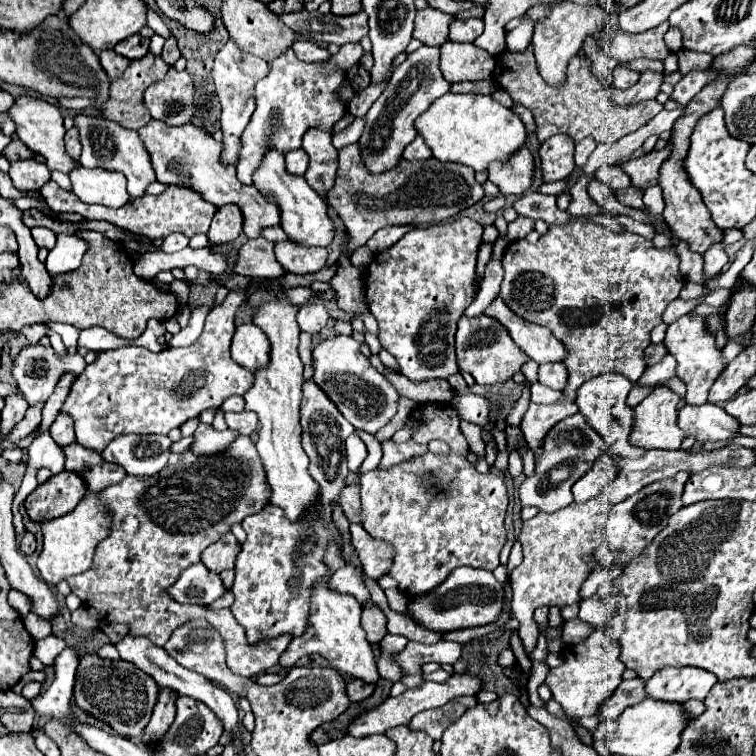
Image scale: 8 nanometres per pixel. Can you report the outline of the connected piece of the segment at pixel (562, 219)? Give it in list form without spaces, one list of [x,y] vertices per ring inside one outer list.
[[[525,193],[519,197],[513,205],[513,209],[529,219],[543,219],[547,225],[565,225],[571,221],[571,215],[567,211],[557,209],[553,195],[541,195],[541,193]]]

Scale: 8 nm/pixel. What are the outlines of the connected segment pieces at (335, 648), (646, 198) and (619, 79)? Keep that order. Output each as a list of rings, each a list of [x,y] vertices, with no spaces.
[[[317,583],[313,587],[313,599],[311,599],[311,627],[305,635],[291,639],[287,649],[279,657],[281,667],[293,667],[295,661],[303,655],[317,653],[323,659],[331,663],[333,669],[339,669],[339,673],[347,673],[351,677],[357,677],[365,683],[375,683],[379,679],[373,647],[369,645],[365,631],[361,627],[361,605],[351,599],[351,595],[337,595],[335,591],[329,591],[325,583]]]
[[[658,185],[643,190],[643,202],[651,214],[661,215],[664,211],[665,202]]]
[[[621,63],[615,67],[613,75],[615,75],[615,87],[617,89],[629,89],[629,87],[633,87],[639,81],[639,73],[623,67]]]

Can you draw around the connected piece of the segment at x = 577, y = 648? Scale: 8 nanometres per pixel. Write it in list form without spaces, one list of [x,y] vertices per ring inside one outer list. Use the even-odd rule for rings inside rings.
[[[597,597],[585,599],[585,607],[581,605],[579,617],[583,621],[589,621],[595,631],[593,635],[589,635],[585,641],[565,647],[563,649],[563,663],[555,669],[551,669],[545,677],[545,685],[551,689],[553,699],[563,707],[563,711],[569,717],[581,719],[587,715],[597,715],[597,707],[601,707],[601,703],[619,687],[619,683],[623,681],[621,675],[625,671],[625,665],[619,659],[619,643],[613,643],[607,635],[605,635],[605,607],[601,607],[601,601]]]

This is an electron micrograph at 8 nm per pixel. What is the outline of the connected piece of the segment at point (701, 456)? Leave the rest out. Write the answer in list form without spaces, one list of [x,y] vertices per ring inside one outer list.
[[[729,445],[719,451],[711,453],[689,453],[689,451],[667,451],[662,449],[651,449],[645,451],[641,459],[623,459],[615,457],[615,463],[619,473],[609,483],[595,499],[589,499],[585,503],[571,503],[565,509],[559,509],[555,513],[537,513],[533,519],[523,521],[521,533],[519,533],[519,543],[523,545],[523,561],[511,571],[511,589],[513,589],[513,601],[511,601],[511,611],[513,617],[521,623],[519,627],[519,639],[523,641],[523,649],[527,655],[535,649],[537,637],[539,635],[538,625],[535,624],[533,613],[541,605],[571,605],[579,603],[579,589],[583,581],[589,577],[591,567],[585,563],[583,557],[593,557],[597,549],[605,543],[605,523],[609,515],[609,507],[613,503],[619,503],[621,499],[637,493],[645,485],[663,479],[663,477],[673,477],[679,471],[691,471],[697,473],[709,465],[727,465],[727,467],[747,467],[749,463],[755,463],[755,455],[751,449],[743,449],[737,445]]]

